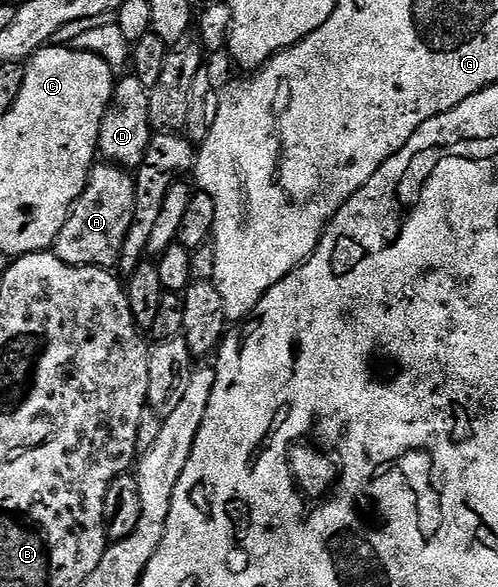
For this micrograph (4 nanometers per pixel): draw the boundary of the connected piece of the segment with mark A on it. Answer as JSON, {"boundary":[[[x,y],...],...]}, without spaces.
{"boundary":[[[95,165],[90,171],[84,192],[74,201],[64,228],[55,240],[52,252],[68,266],[110,268],[122,254],[124,236],[132,222],[134,179],[121,166]]]}

